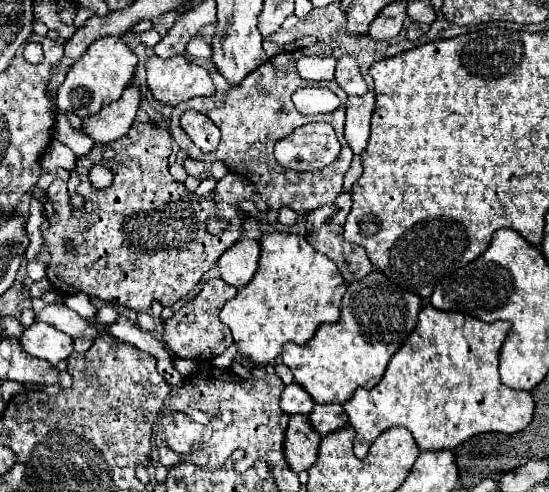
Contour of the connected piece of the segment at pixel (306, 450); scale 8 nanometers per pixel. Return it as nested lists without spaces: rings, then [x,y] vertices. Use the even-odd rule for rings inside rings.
[[[295,414],[295,418],[289,418],[289,426],[283,442],[283,454],[295,474],[309,470],[315,464],[319,442],[321,436],[315,434],[315,430],[311,430],[307,416]]]

